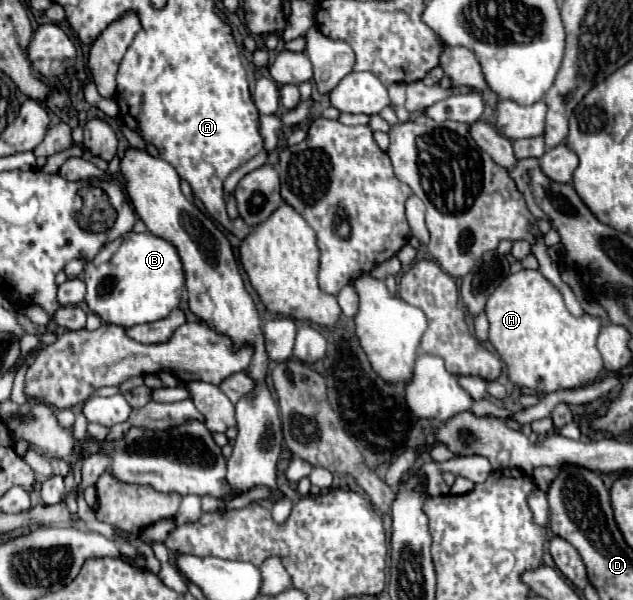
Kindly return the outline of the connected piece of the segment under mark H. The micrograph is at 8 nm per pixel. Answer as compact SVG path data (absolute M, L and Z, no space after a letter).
M520 270L504 278L504 282L496 288L496 292L486 302L486 316L490 322L490 342L504 360L508 368L508 378L524 388L540 390L544 394L568 388L580 388L598 378L602 374L602 356L596 348L596 338L602 328L602 318L598 316L574 316L564 304L558 288L542 276L540 270Z

